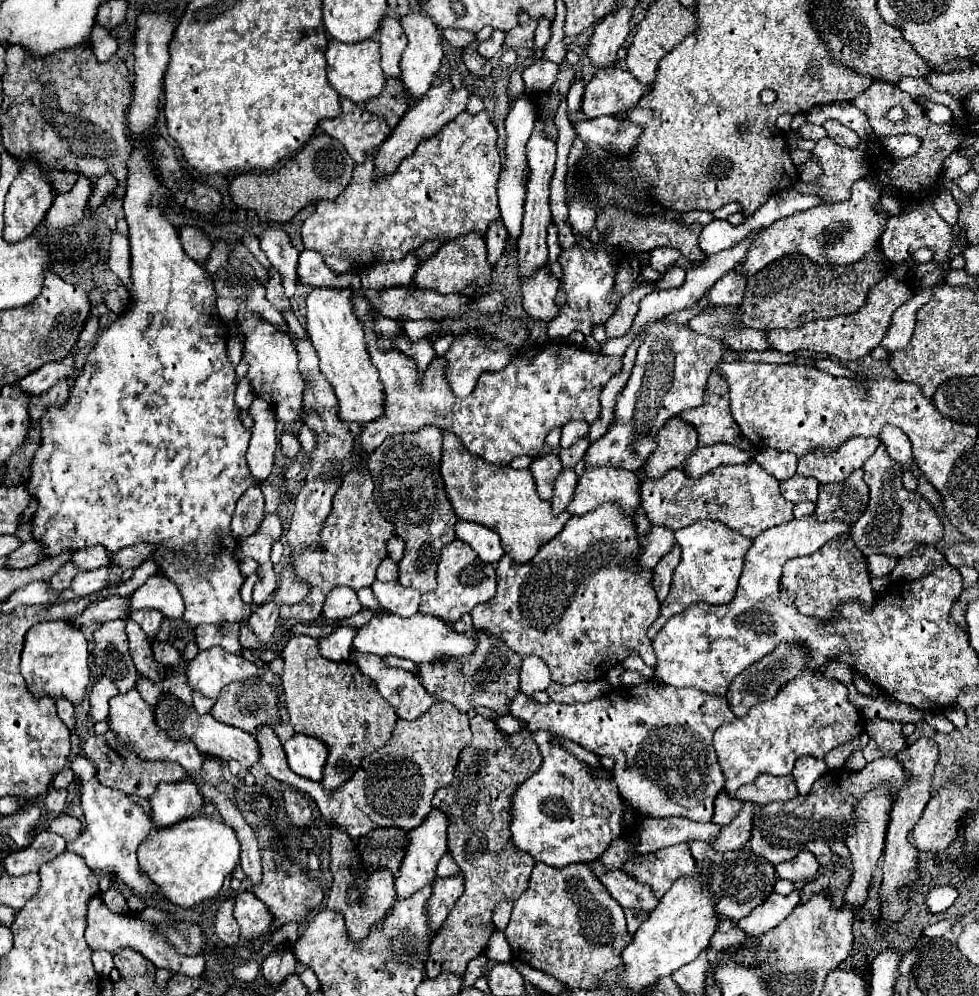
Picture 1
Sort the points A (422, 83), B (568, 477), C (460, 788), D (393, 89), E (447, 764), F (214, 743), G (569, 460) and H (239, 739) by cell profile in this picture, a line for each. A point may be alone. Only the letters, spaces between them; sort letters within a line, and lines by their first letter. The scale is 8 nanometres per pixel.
A
B
C
D
E
F H
G

